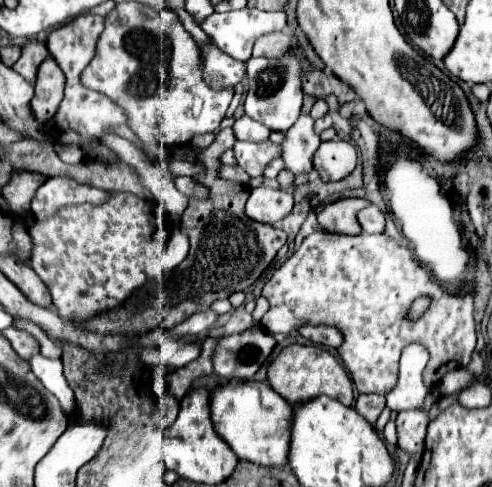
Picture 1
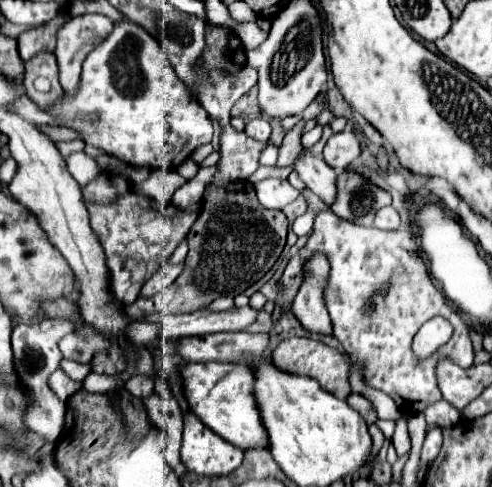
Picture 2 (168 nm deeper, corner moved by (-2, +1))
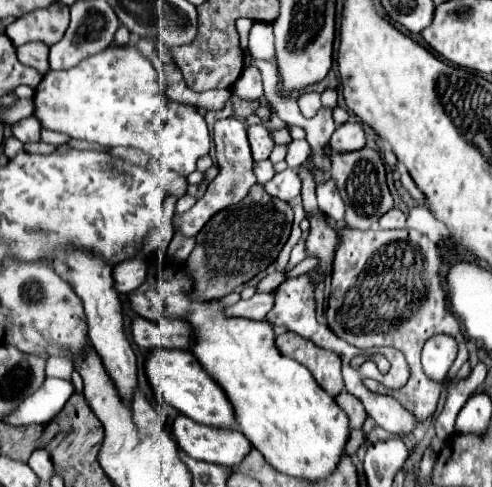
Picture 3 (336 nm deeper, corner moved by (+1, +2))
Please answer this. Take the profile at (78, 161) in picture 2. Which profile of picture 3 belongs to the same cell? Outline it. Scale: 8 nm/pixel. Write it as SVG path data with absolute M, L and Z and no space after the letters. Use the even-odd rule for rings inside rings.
M32 114L28 118L22 118L20 122L16 122L12 126L12 132L14 136L20 140L20 142L40 142L40 120Z

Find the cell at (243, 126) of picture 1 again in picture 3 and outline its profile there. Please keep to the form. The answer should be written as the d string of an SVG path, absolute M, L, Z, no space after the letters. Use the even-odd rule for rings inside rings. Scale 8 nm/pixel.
M254 124L248 128L248 140L250 140L250 148L252 148L252 158L258 160L266 160L274 148L274 142L270 138L270 132L262 126L262 124Z

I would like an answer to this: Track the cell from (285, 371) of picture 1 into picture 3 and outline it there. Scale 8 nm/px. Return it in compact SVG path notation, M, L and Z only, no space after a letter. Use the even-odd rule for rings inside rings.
M284 332L284 334L276 336L276 346L280 348L280 352L284 356L294 358L300 364L304 364L312 372L318 386L322 390L326 390L332 398L336 398L344 390L338 354L316 346L314 342L302 338L294 332Z

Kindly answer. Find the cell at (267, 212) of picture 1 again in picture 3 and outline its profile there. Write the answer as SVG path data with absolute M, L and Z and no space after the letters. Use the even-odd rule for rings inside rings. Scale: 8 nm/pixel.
M286 168L284 172L276 174L266 186L270 196L274 198L280 198L280 200L292 200L296 196L300 196L300 190L302 190L302 180L298 176L298 172L294 172L292 168Z

